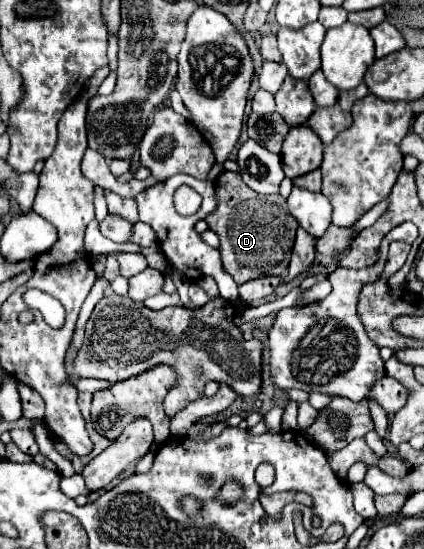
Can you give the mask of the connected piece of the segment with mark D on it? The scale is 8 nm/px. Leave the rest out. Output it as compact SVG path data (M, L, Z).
M223 171L217 177L215 191L217 191L217 209L209 213L205 221L209 229L219 235L221 259L227 273L231 273L237 283L265 275L285 277L291 261L297 221L295 217L291 217L281 193L259 195L247 185L243 185L241 175L233 171Z

